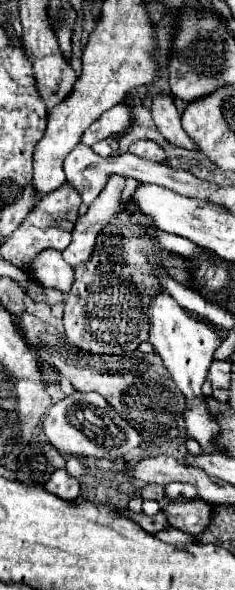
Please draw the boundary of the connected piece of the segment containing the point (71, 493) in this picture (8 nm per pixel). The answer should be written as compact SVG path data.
M65 468L55 470L43 484L43 488L65 500L75 500L79 496L79 480L73 478Z

